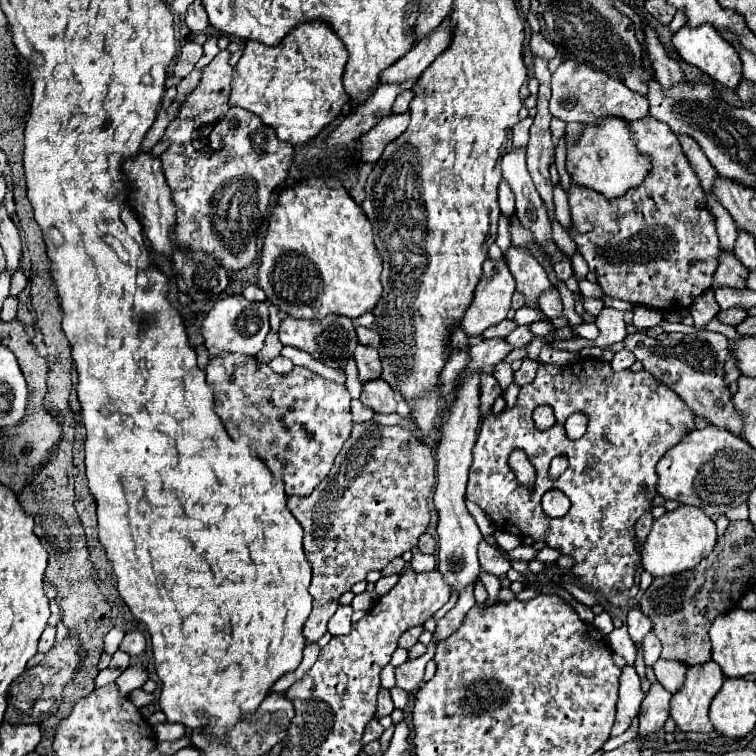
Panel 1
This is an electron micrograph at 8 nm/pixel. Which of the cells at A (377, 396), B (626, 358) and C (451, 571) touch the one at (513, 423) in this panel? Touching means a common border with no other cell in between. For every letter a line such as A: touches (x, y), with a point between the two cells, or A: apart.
A: apart
B: touches (617, 370)
C: touches (470, 466)

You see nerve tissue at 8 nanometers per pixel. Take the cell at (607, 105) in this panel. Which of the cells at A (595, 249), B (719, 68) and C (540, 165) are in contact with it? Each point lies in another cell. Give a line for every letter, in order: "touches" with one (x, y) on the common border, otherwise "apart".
A: touches (637, 119)
B: apart
C: touches (550, 96)

